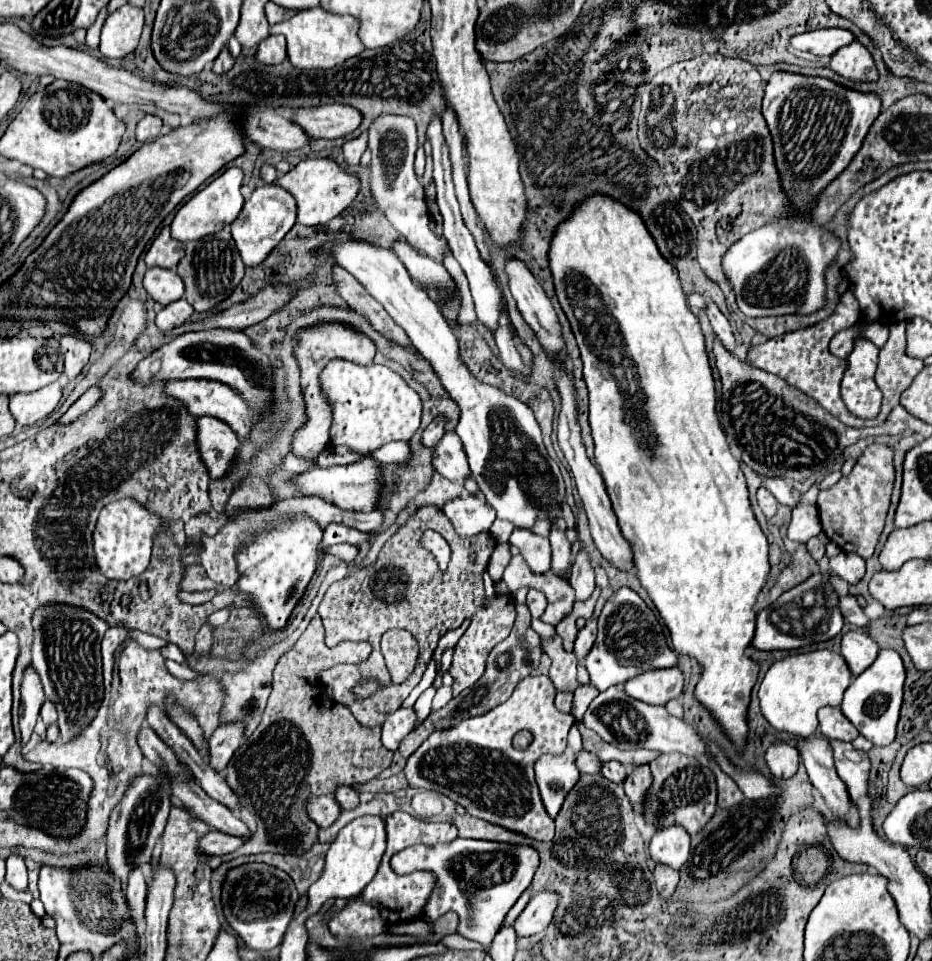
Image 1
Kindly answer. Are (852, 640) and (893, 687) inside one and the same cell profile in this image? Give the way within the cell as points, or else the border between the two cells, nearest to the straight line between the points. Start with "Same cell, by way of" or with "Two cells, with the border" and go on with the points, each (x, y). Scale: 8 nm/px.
Two cells, with the border (852, 678), (858, 677), (863, 671), (866, 671), (875, 662), (880, 650)

